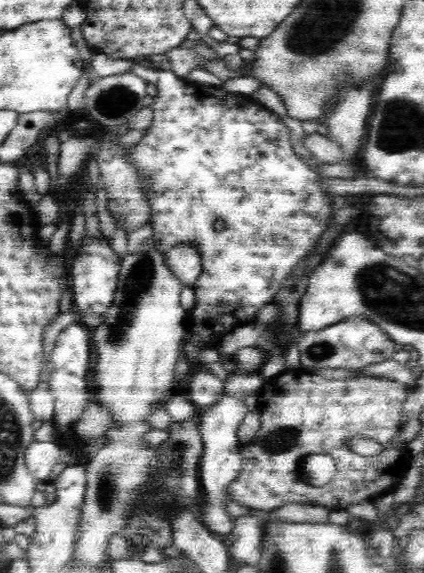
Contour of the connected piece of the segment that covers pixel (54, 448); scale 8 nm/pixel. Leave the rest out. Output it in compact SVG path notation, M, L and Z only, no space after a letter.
M33 441L26 450L24 458L29 472L39 480L48 482L53 478L53 466L60 460L61 448L57 442Z

